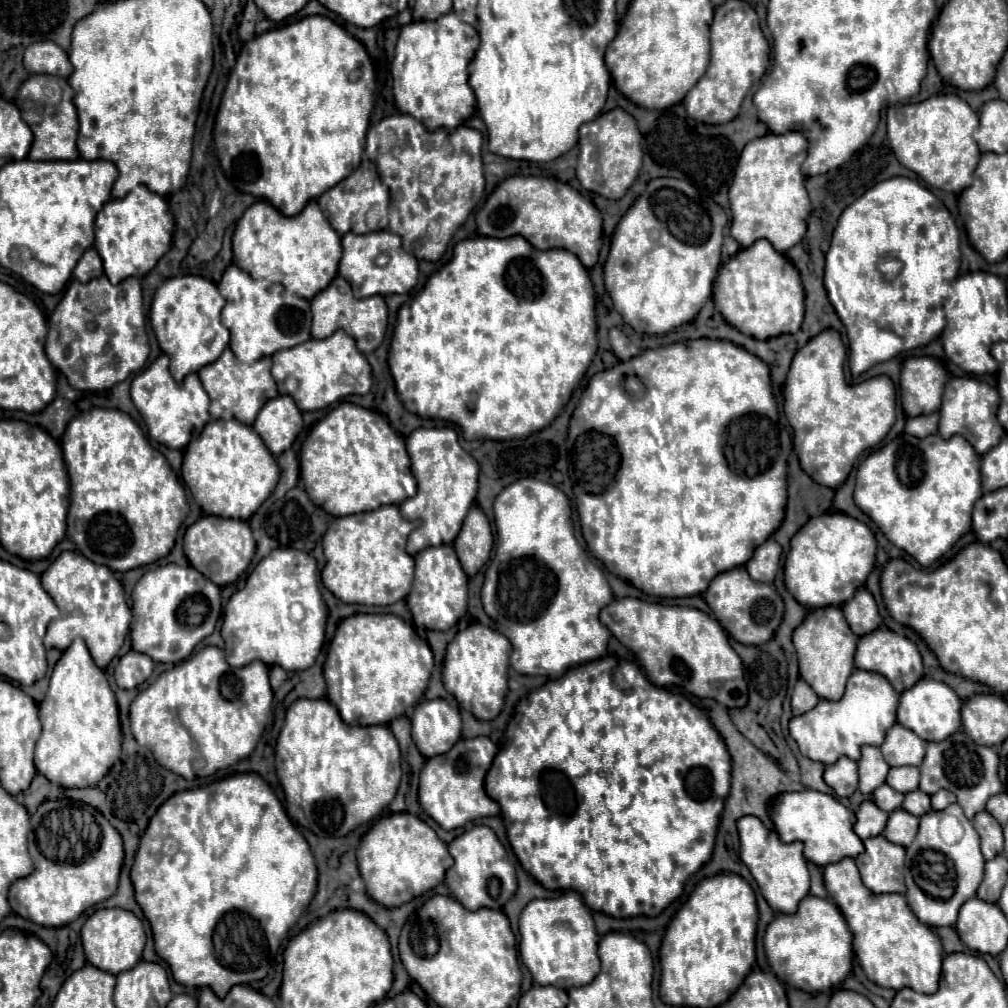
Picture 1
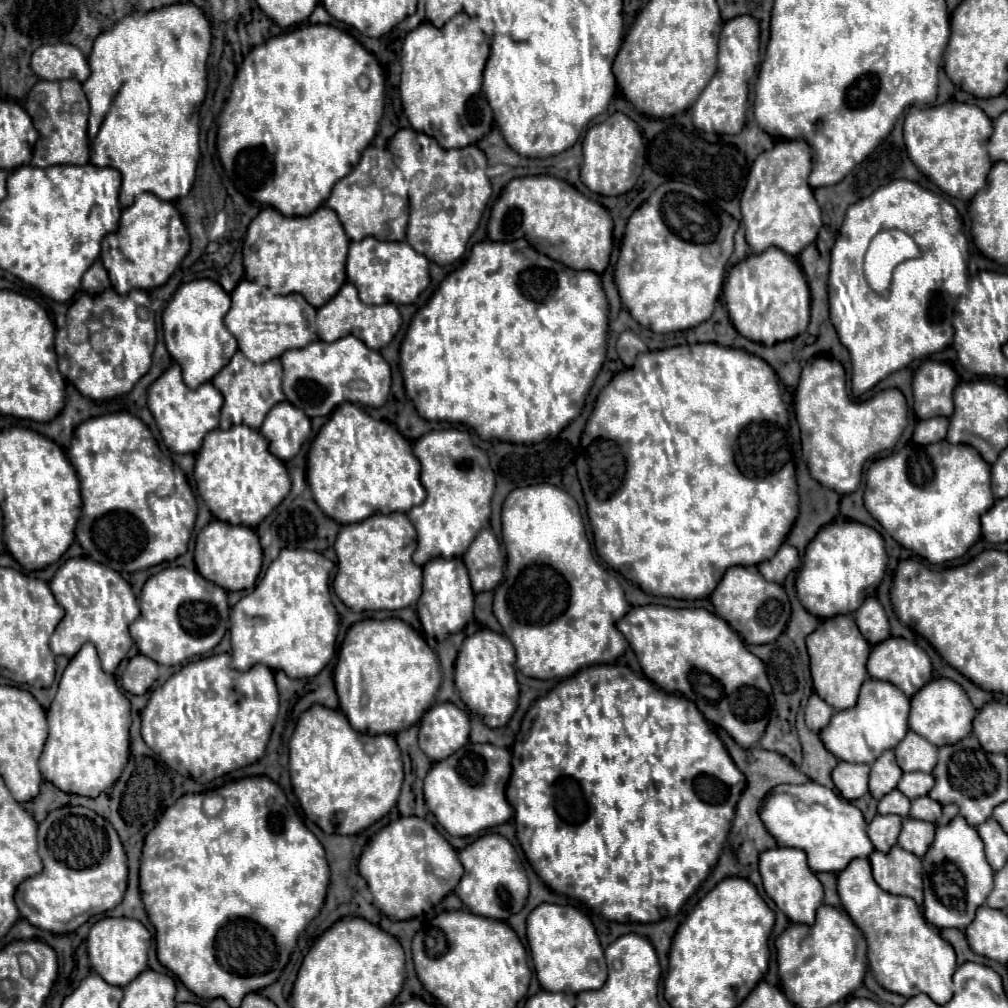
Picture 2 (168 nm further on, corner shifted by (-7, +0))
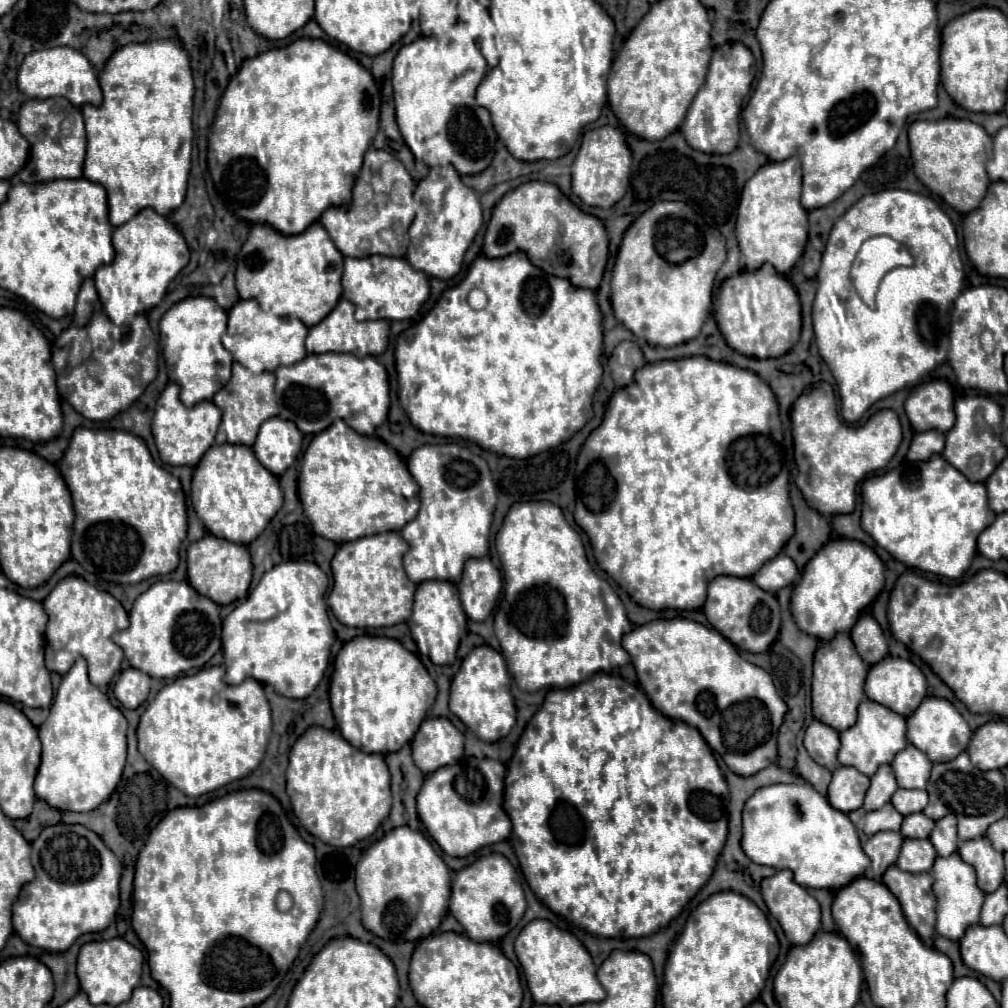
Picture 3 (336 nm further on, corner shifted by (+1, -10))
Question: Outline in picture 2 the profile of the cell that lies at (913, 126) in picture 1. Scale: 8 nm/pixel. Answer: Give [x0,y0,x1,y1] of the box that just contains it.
[904,102,992,202]

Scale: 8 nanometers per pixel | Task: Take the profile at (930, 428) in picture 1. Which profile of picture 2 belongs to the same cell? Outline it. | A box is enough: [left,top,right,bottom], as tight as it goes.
[914,416,948,444]

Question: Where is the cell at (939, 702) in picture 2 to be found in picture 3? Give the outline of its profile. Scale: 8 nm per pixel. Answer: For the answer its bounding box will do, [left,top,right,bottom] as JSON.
[906,696,972,762]

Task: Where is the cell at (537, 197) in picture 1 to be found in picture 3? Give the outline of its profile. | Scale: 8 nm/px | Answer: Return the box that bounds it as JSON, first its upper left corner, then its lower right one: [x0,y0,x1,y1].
[482,182,608,290]

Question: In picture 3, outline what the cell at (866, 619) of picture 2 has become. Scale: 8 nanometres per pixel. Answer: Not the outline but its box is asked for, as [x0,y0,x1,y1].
[850,614,888,666]

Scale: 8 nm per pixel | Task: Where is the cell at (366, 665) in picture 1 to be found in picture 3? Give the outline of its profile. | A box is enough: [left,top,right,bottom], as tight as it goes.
[330,636,436,754]

